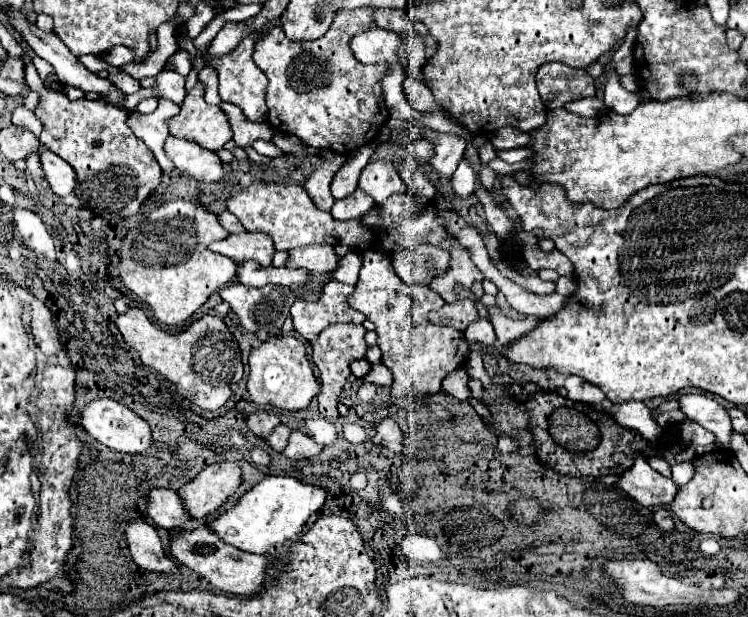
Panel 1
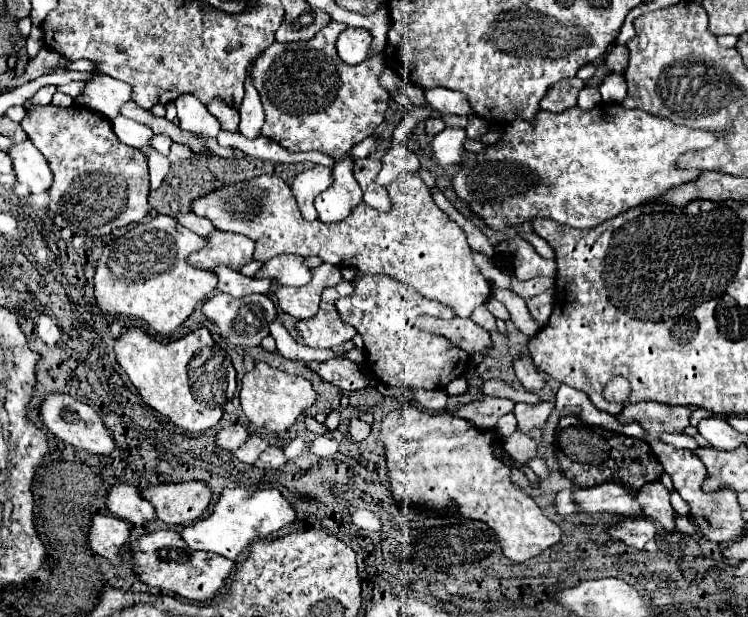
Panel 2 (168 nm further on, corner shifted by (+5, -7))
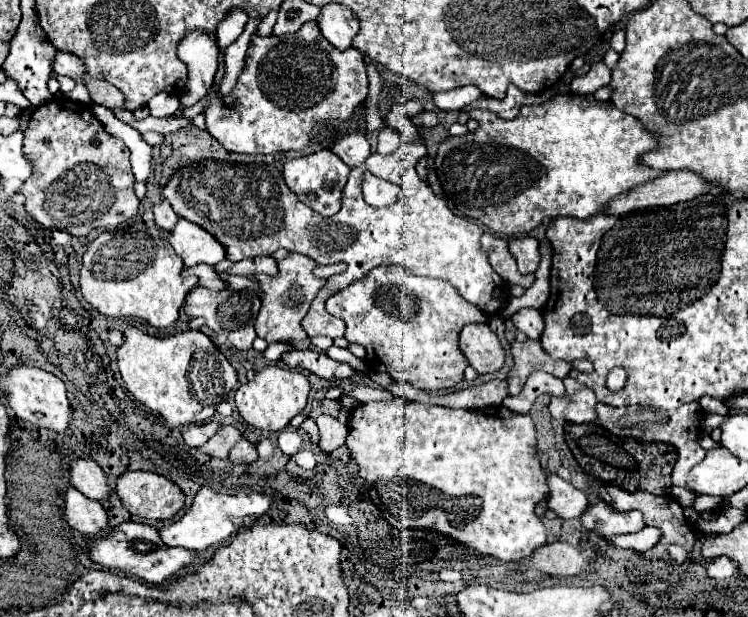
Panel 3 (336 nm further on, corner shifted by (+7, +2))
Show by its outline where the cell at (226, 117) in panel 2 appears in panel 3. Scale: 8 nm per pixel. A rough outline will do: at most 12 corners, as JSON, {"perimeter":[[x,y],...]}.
{"perimeter":[[193,31],[177,47],[189,67],[189,107],[209,95],[219,47]]}

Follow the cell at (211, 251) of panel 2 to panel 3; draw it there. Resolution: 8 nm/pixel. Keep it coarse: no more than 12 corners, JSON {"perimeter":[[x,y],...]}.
{"perimeter":[[181,219],[171,245],[185,261],[217,265],[225,245],[201,225]]}

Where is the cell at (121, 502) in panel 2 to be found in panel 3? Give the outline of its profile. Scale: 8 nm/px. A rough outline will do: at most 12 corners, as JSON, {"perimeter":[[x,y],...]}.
{"perimeter":[[93,459],[71,463],[71,483],[85,497],[109,501],[107,475]]}

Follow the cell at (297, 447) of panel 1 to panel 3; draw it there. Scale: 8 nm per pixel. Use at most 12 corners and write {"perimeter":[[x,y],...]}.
{"perimeter":[[241,439],[229,453],[233,463],[259,459],[257,447]]}

